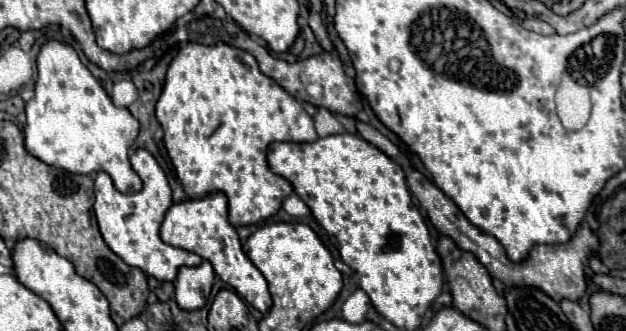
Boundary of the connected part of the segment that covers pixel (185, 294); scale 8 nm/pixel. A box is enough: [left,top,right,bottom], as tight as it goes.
[175,260,215,310]

